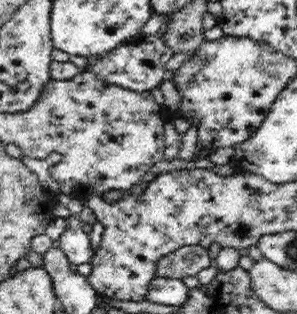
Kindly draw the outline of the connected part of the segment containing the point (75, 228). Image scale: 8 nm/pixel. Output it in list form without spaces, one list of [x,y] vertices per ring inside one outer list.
[[[74,215],[68,220],[69,229],[61,235],[56,244],[67,257],[70,265],[78,267],[90,263],[94,255],[89,244],[89,228],[78,215]]]

